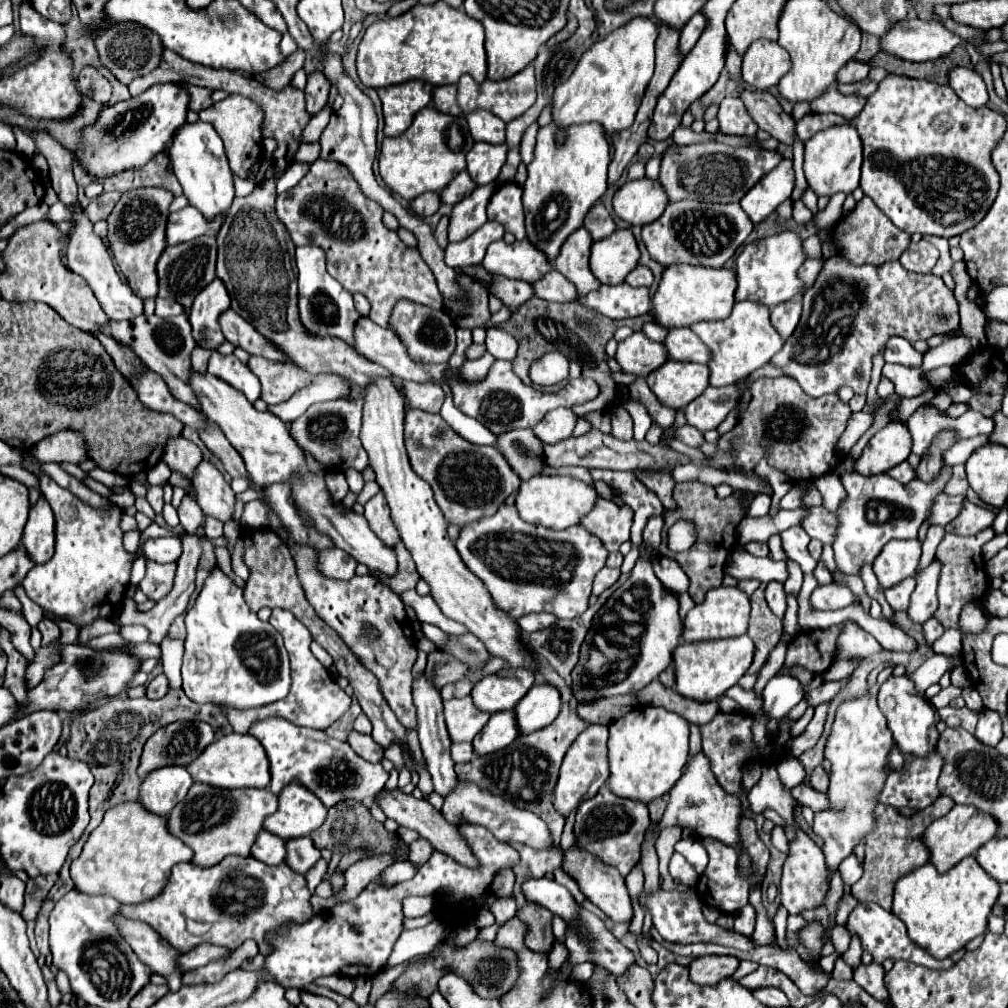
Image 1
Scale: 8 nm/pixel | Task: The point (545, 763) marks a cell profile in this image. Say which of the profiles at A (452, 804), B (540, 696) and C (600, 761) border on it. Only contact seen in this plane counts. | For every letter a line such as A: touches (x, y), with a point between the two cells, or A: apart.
A: touches (515, 806)
B: touches (544, 726)
C: touches (559, 769)

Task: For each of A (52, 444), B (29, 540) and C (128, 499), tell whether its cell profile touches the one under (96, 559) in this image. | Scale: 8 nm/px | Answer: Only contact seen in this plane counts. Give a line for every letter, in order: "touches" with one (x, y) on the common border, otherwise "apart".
A: touches (35, 456)
B: touches (49, 503)
C: touches (118, 505)

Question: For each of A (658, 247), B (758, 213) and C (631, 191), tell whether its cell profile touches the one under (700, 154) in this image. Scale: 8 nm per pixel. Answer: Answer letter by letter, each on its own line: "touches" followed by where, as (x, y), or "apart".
A: touches (703, 201)
B: touches (760, 180)
C: touches (664, 189)

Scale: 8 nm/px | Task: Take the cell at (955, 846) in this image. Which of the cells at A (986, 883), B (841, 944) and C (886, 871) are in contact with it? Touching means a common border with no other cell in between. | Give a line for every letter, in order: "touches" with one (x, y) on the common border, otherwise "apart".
A: touches (951, 867)
B: apart
C: touches (927, 828)

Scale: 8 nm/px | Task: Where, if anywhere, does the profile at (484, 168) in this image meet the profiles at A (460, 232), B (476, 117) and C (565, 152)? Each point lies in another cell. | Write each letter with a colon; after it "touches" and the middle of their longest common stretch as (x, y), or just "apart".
A: touches (487, 183)
B: touches (489, 142)
C: apart

